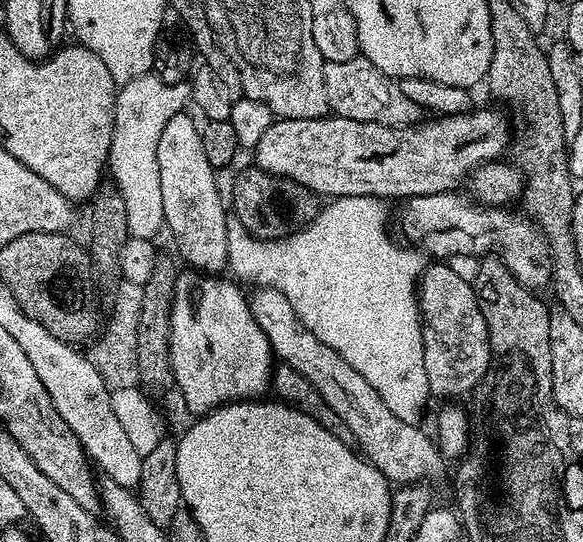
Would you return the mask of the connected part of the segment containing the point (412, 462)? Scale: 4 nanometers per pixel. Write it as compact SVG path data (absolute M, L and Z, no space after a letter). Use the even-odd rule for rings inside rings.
M257 287L254 292L254 295L248 296L249 308L259 329L263 329L274 356L281 363L291 365L295 373L307 377L307 381L319 389L323 401L327 401L327 405L331 405L331 409L343 417L352 440L358 443L356 446L360 454L377 466L390 484L415 483L429 477L425 475L440 473L443 456L429 431L428 435L420 431L422 428L418 424L395 417L395 413L387 409L383 397L379 397L379 393L367 385L367 377L363 377L363 373L355 373L355 369L351 369L351 365L347 365L347 361L343 361L343 357L339 357L331 345L319 341L315 333L301 324L295 309L291 309L291 301L287 301L283 293L274 287Z

